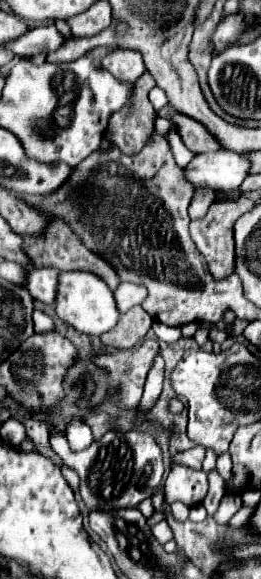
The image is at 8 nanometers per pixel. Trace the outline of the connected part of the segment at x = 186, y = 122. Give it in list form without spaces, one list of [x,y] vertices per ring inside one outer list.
[[[165,105],[159,111],[159,115],[165,119],[173,119],[177,123],[183,143],[193,153],[205,153],[205,151],[219,151],[221,149],[221,143],[199,121],[193,121],[193,117],[185,117],[181,113],[175,113],[173,107],[169,107],[169,105]]]

